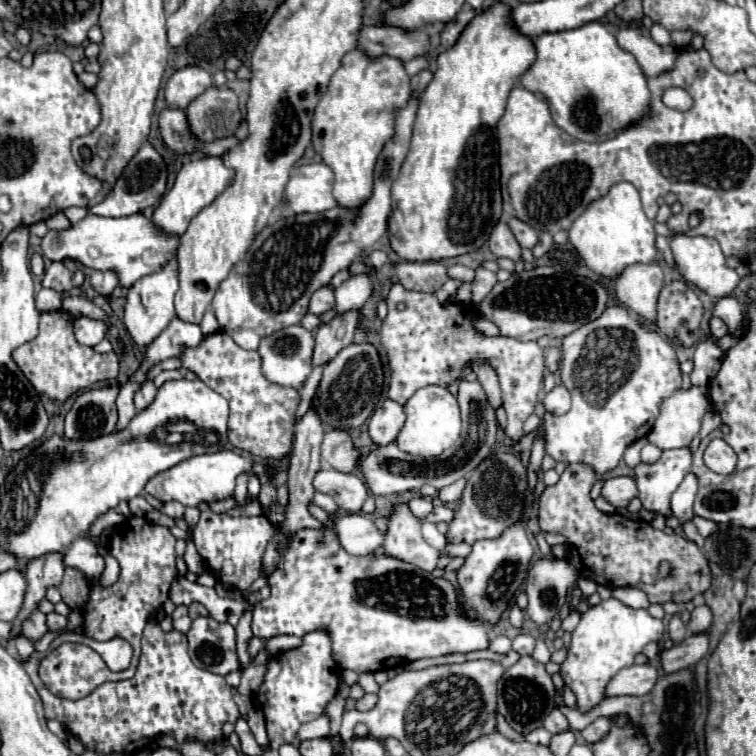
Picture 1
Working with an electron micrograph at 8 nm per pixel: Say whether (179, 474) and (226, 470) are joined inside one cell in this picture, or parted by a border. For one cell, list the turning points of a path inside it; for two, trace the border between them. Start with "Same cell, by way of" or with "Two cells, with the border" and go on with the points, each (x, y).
Same cell, by way of (203, 472)

